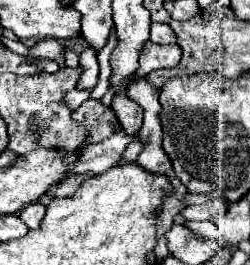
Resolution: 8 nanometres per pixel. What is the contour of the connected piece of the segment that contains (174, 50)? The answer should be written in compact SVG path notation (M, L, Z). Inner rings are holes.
M145 42L143 50L139 54L139 76L147 76L151 70L159 68L175 68L175 64L181 60L181 48L179 46L159 46L153 42Z

